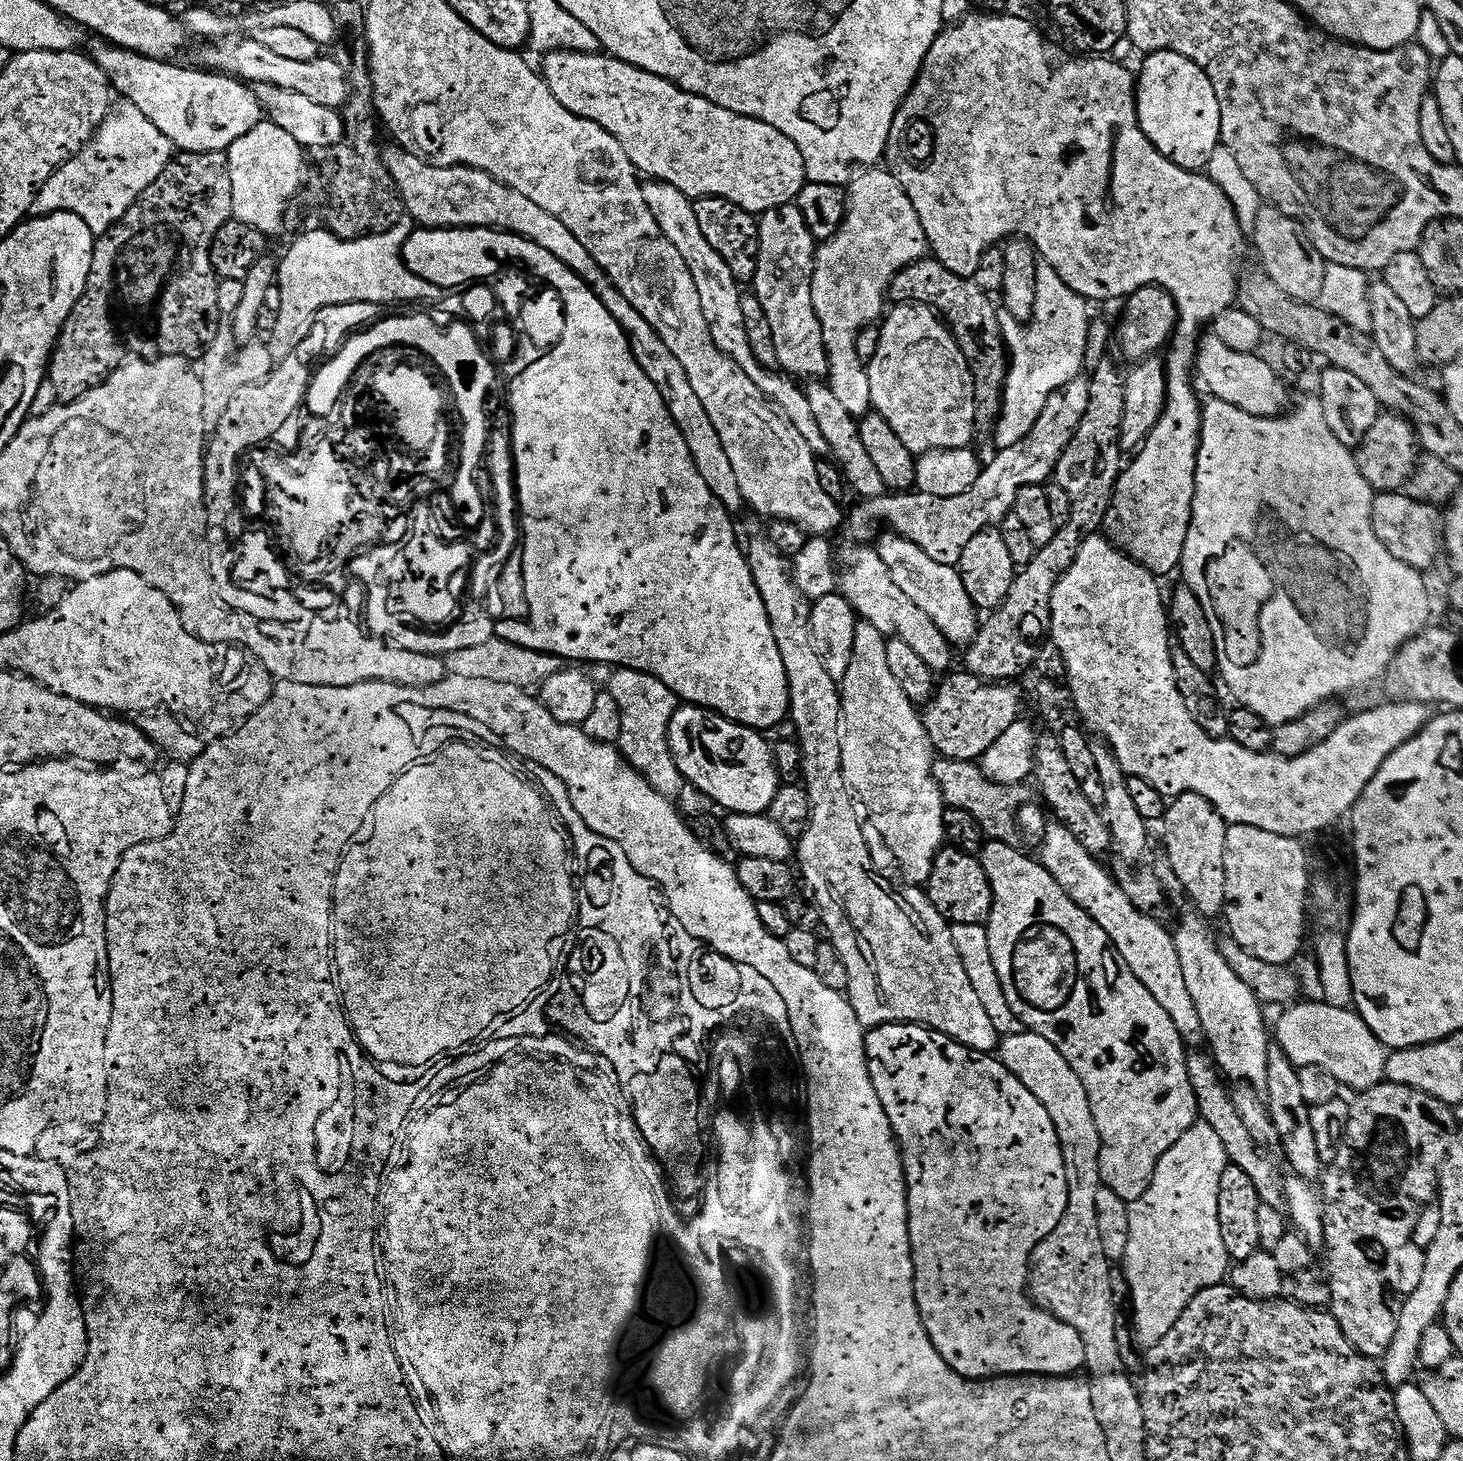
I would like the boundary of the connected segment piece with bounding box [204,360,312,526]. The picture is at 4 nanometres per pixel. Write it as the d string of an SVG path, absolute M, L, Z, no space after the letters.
M303 360L295 367L277 363L267 379L251 388L241 389L240 393L233 395L236 397L232 401L227 401L224 412L215 421L204 458L204 501L209 525L220 526L220 520L225 520L229 509L232 509L232 503L237 499L237 489L241 487L240 455L250 451L256 443L266 443L267 436L282 431L287 426L288 419L299 408L305 407L308 387L301 378L311 372L312 370L303 367Z

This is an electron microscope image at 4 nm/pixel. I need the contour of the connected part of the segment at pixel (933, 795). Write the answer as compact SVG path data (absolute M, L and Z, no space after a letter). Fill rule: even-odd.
M860 620L854 630L854 654L850 654L850 670L839 681L840 714L842 717L842 770L848 787L859 807L868 811L867 823L884 839L894 859L900 863L904 884L927 885L934 870L936 855L945 847L944 809L946 807L938 782L932 773L934 749L917 705L906 698L906 690L898 686L886 658L888 640L870 624Z

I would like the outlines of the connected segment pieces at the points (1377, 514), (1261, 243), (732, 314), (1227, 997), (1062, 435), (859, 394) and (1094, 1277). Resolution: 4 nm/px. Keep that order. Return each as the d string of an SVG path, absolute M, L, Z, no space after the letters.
M1403 491L1379 493L1374 502L1374 532L1398 562L1409 564L1417 570L1425 570L1436 559L1441 559L1444 548L1444 521L1442 512L1435 504L1414 502Z
M1264 206L1257 216L1254 234L1256 234L1255 251L1256 248L1260 251L1259 263L1270 278L1290 298L1300 303L1316 304L1322 297L1322 285L1326 283L1328 264L1322 258L1322 254L1318 254L1303 224L1293 216L1287 216L1281 208Z
M649 179L644 184L644 197L658 226L662 226L664 236L670 238L674 246L678 246L678 254L686 258L686 266L690 266L690 274L694 274L694 286L698 286L698 298L702 298L702 314L706 314L706 326L710 326L710 338L714 338L718 350L730 356L750 378L750 382L754 382L758 390L762 390L764 396L770 397L779 408L784 409L790 422L794 422L794 430L798 430L798 434L806 438L810 450L815 452L817 457L827 457L830 452L828 443L826 438L822 438L822 430L810 410L807 391L793 377L769 370L754 356L754 350L750 348L750 337L746 334L746 321L742 319L741 285L731 273L727 262L713 246L710 246L698 227L695 203L686 194L682 194L682 190L654 179Z
M1190 910L1180 920L1180 926L1175 929L1176 949L1178 958L1188 974L1190 996L1194 998L1194 1004L1198 1006L1198 1016L1202 1018L1204 1037L1209 1043L1211 1055L1214 1057L1219 1069L1229 1081L1240 1080L1241 1085L1251 1086L1256 1090L1264 1090L1267 1086L1267 1054L1270 1045L1270 1028L1264 1025L1264 1012L1256 995L1238 978L1238 974L1230 968L1230 962L1219 950L1218 936L1212 933L1212 928L1207 919L1196 910Z
M1084 378L1071 380L1048 399L1046 406L1042 406L1042 414L1038 414L1034 430L1030 430L1022 442L999 449L995 453L997 456L981 467L978 482L974 482L966 494L938 498L919 490L909 490L876 496L860 502L852 516L850 512L846 528L857 536L853 536L857 541L864 542L871 532L881 531L880 524L888 524L884 526L897 536L914 542L914 546L930 554L934 562L959 565L962 550L966 550L974 534L999 526L1013 512L1020 490L1026 490L1026 486L1044 486L1053 479L1066 446L1070 446L1070 438L1074 438L1082 418L1086 418L1086 406L1090 406L1089 381Z
M872 166L861 172L864 173L861 176L859 173L847 189L844 221L840 224L840 231L817 247L812 279L814 314L818 314L822 342L826 342L828 355L826 383L842 401L842 406L857 418L873 411L866 361L858 354L859 332L875 325L885 315L884 300L889 295L895 276L912 263L927 257L930 252L926 230L922 230L922 218L918 218L914 202L910 202L906 190L902 190L902 182L898 182L894 173L884 166Z
M1027 1030L1003 1037L998 1059L1050 1114L1063 1148L1071 1189L1092 1188L1088 1200L1077 1198L1071 1204L1064 1225L1060 1225L1059 1232L1049 1240L1046 1252L1039 1255L1041 1301L1053 1304L1052 1308L1059 1312L1059 1319L1074 1326L1082 1337L1113 1337L1116 1335L1118 1309L1113 1302L1112 1262L1106 1258L1107 1245L1102 1238L1098 1212L1098 1200L1104 1188L1100 1168L1101 1139L1086 1088L1056 1046Z

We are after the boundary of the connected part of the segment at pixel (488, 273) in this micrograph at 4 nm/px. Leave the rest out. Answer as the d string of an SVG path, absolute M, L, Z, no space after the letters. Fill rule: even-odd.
M417 227L404 244L403 258L406 266L414 270L416 280L433 288L466 288L475 282L488 282L492 278L492 268L500 266L526 268L535 275L537 281L548 276L546 284L556 276L552 268L560 268L556 264L554 254L550 250L542 250L538 242L530 242L525 236L513 232L501 232L494 228L421 228ZM468 252L480 252L480 260L476 260L476 280L472 272L468 272ZM484 252L488 252L488 260L484 260Z

